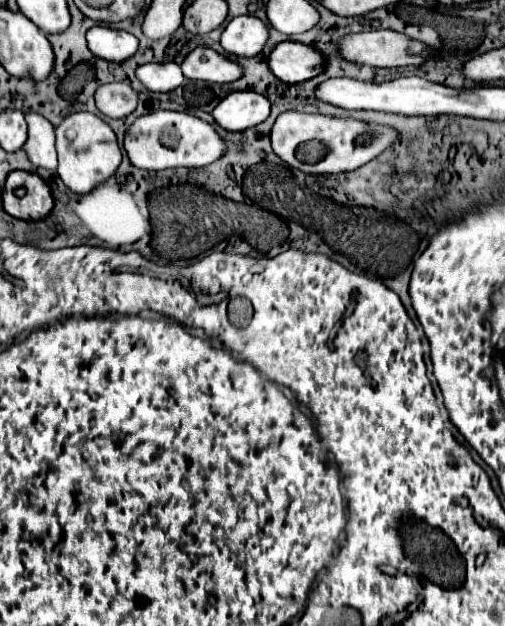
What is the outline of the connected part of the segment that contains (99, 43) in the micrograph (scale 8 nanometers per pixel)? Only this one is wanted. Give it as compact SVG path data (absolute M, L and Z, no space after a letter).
M106 26L90 28L86 40L90 52L108 62L124 62L138 50L138 38L134 34Z

